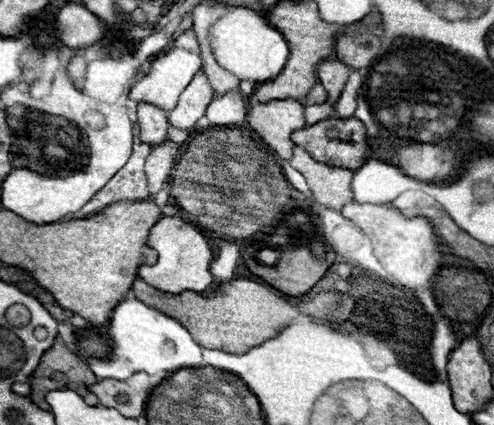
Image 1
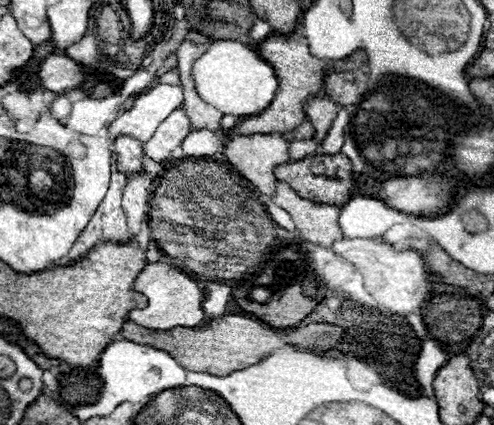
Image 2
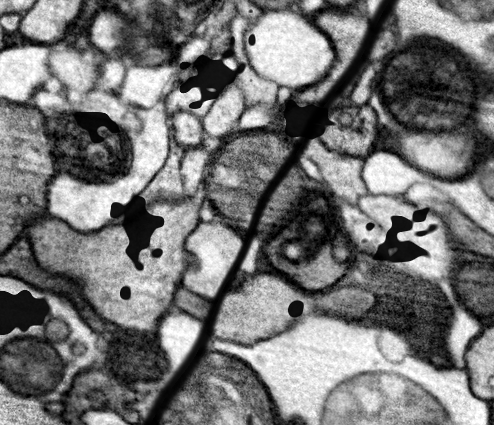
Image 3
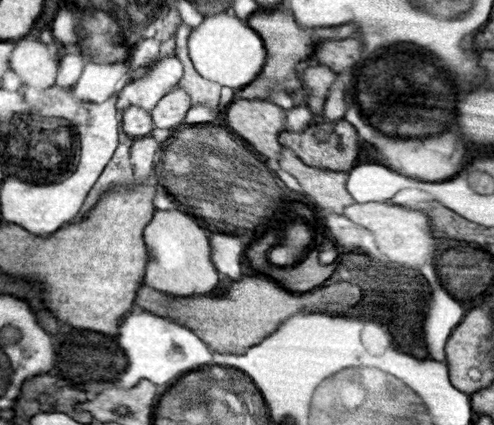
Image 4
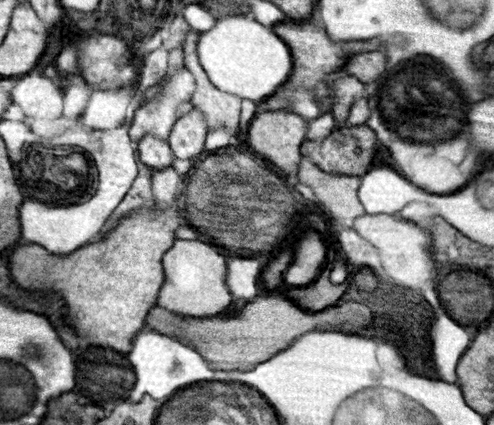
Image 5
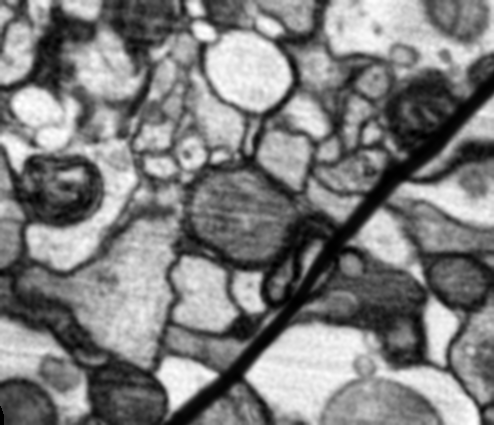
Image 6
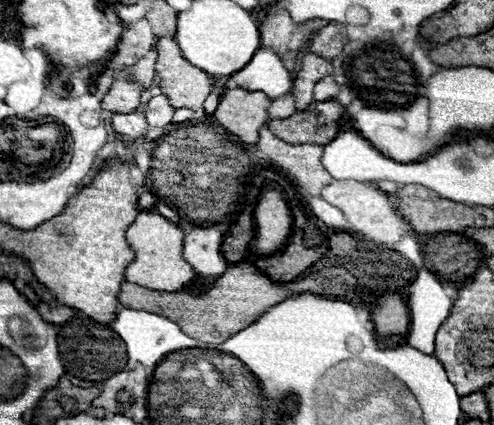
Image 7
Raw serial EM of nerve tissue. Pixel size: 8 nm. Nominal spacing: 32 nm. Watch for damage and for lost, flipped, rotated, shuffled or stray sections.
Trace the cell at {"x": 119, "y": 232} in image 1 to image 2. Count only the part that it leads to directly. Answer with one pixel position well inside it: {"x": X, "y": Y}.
{"x": 73, "y": 313}

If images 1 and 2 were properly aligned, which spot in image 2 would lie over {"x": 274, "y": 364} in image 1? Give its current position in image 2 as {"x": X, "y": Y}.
{"x": 257, "y": 387}

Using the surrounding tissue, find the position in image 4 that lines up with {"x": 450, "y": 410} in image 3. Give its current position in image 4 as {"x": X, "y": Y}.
{"x": 431, "y": 404}

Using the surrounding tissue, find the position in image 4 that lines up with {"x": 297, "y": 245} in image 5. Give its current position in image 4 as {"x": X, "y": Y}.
{"x": 281, "y": 227}

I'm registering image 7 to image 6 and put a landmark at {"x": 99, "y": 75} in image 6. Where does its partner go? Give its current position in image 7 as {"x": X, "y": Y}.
{"x": 66, "y": 32}

